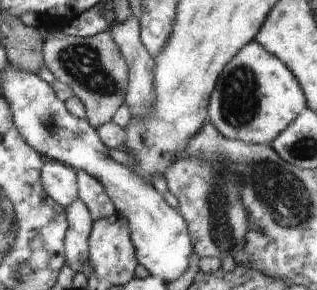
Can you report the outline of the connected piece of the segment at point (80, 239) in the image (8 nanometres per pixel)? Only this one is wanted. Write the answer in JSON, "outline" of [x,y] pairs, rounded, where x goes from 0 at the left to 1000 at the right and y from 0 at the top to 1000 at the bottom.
{"outline":[[[233,690],[215,714],[218,793],[208,810],[208,910],[252,938],[281,897],[281,821],[290,807],[297,755],[268,693]]]}

